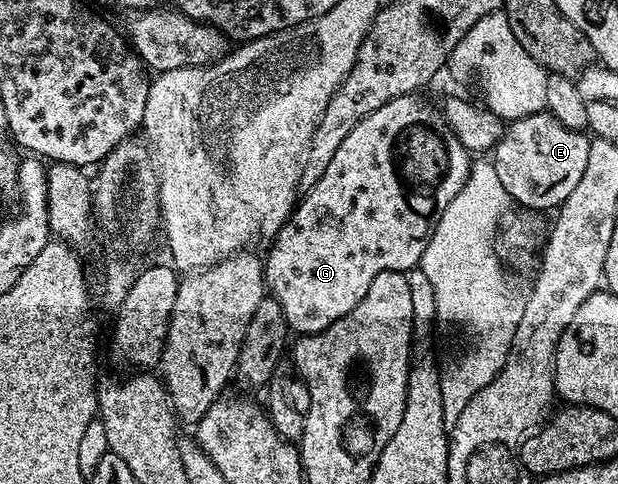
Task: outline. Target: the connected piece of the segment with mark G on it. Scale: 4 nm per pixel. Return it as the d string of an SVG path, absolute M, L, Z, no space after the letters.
M412 94L393 98L380 109L357 122L357 126L354 126L353 130L345 135L345 140L341 142L336 154L330 159L325 174L321 174L321 178L312 188L306 189L304 196L307 197L304 200L302 197L296 203L291 219L284 222L283 229L275 235L274 240L270 241L271 253L265 256L265 288L272 298L281 302L285 322L292 333L312 336L314 332L320 332L333 326L333 322L337 322L337 318L345 318L345 314L349 314L349 310L353 310L353 306L357 306L357 302L361 302L361 298L365 298L365 293L368 292L377 273L393 270L406 274L416 267L419 259L425 254L427 240L431 237L431 232L441 218L445 206L449 206L449 202L453 202L453 198L457 198L461 186L465 186L465 182L473 175L472 153L468 152L467 147L460 142L457 134L453 134L442 111L436 105L434 108L429 101L422 100L421 96Z

